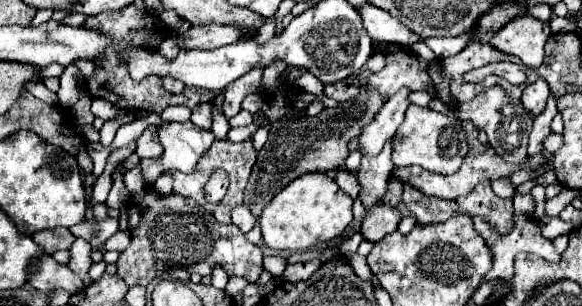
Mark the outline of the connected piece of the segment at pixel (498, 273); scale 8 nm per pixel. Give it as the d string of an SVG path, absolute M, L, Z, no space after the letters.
M515 215L513 217L513 229L507 235L501 235L489 221L481 219L481 217L473 217L473 225L477 229L477 233L485 239L485 243L489 243L491 251L493 251L493 267L489 271L489 275L485 275L483 281L491 281L491 279L503 279L503 281L511 281L513 279L513 259L519 251L527 251L527 253L535 253L541 255L543 259L549 261L557 261L559 253L555 253L553 243L549 239L545 239L539 231L539 221L535 217L529 215Z

